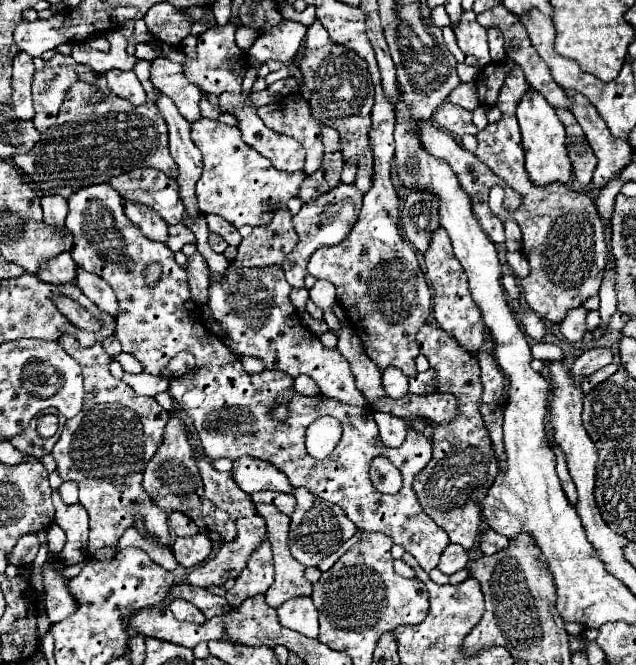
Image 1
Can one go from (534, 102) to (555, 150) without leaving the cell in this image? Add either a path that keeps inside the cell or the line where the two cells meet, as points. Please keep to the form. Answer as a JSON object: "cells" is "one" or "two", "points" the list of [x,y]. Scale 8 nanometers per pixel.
{"cells":"one","points":[[542,139],[554,150]]}

